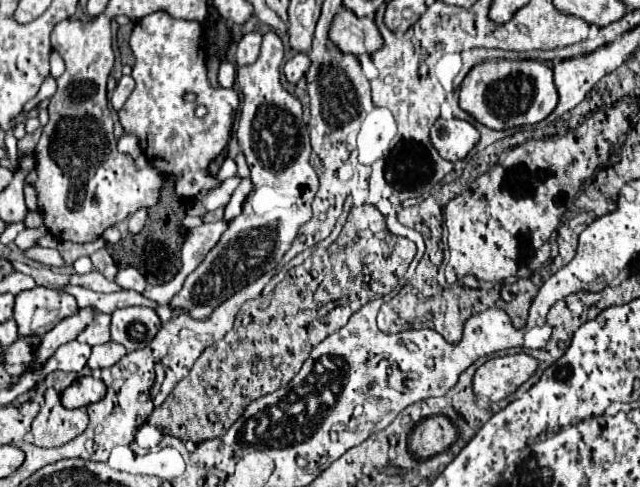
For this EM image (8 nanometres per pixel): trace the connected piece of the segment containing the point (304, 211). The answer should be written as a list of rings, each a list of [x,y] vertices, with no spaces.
[[[267,32],[263,34],[259,58],[237,70],[237,82],[243,94],[237,138],[251,170],[253,190],[245,198],[241,214],[227,222],[221,240],[169,302],[171,310],[185,310],[195,320],[209,318],[211,312],[237,290],[255,282],[265,272],[275,270],[283,254],[291,248],[297,230],[311,220],[311,202],[319,180],[309,164],[311,142],[307,124],[303,122],[301,102],[281,86],[279,68],[283,58],[281,38],[275,32]]]

